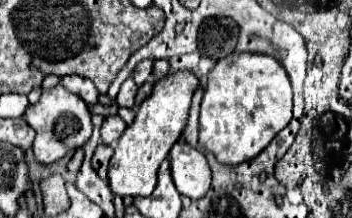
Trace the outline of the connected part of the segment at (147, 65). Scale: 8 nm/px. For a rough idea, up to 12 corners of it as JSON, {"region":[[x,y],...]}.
{"region":[[141,61],[133,71],[137,87],[151,77],[153,61]]}

